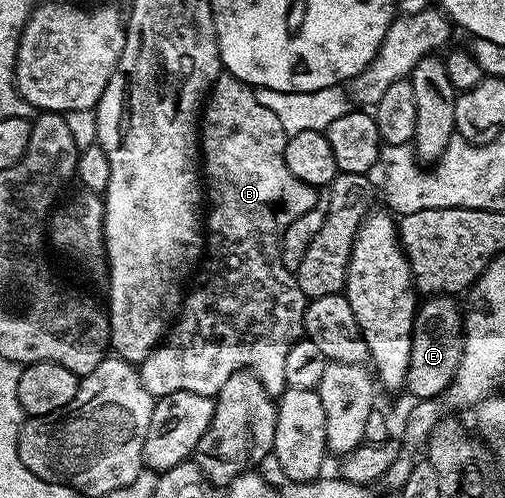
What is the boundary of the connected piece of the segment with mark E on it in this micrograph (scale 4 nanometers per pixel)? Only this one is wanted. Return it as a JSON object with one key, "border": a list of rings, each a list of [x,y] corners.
{"border":[[[432,294],[419,305],[412,323],[410,364],[406,370],[404,388],[417,401],[443,397],[458,370],[460,351],[464,348],[464,317],[462,308],[448,294]]]}

